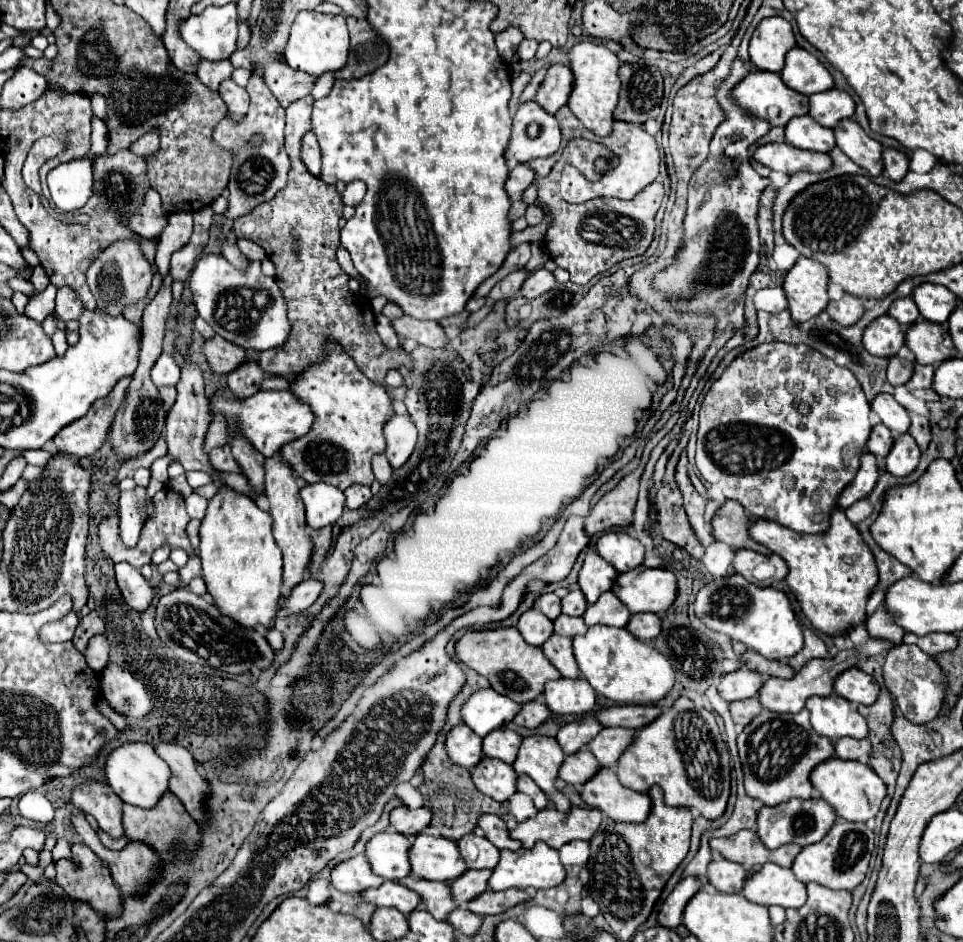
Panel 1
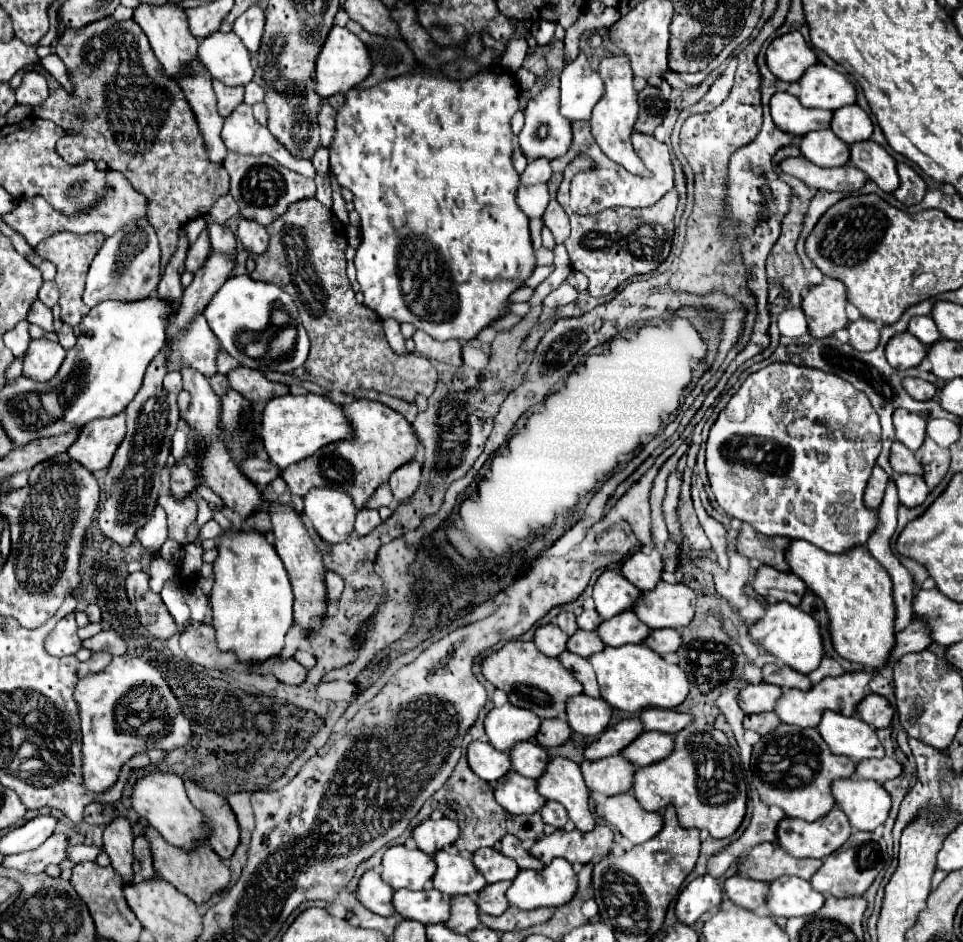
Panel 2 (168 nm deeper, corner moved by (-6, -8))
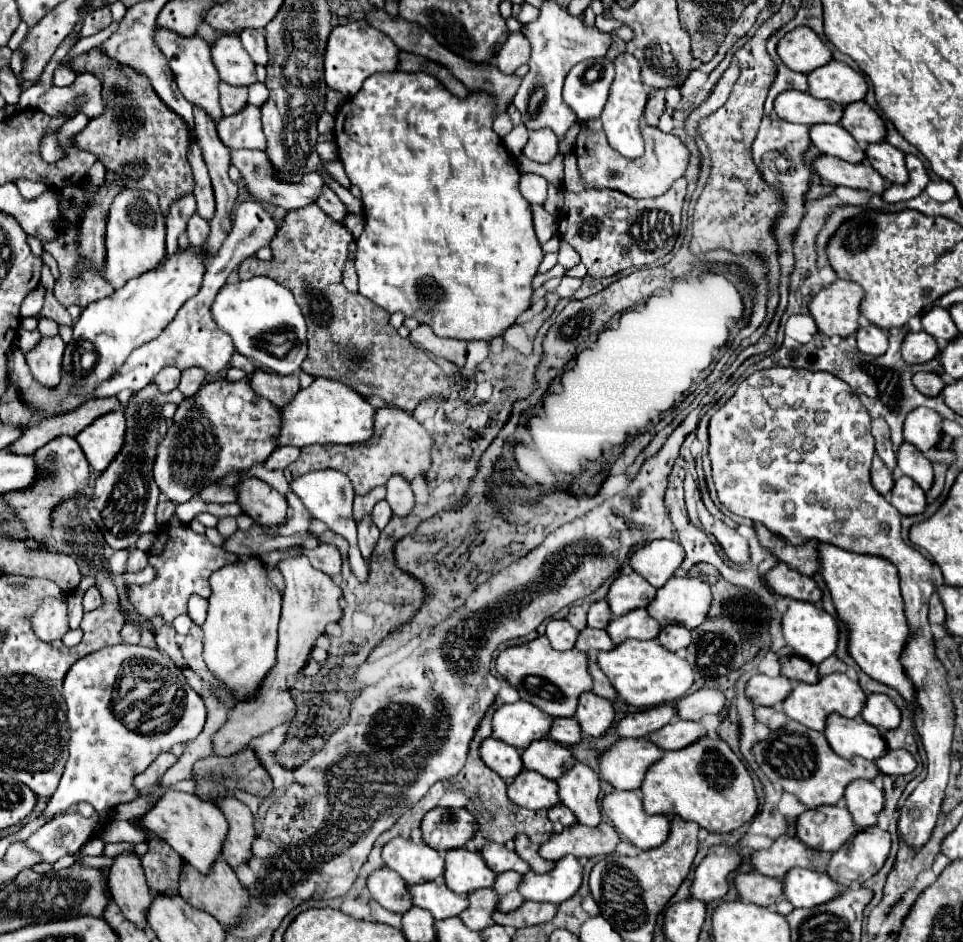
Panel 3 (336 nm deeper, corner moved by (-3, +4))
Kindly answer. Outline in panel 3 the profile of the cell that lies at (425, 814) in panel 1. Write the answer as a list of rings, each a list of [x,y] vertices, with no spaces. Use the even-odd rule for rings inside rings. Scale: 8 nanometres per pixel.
[[[433,808],[421,822],[423,840],[435,850],[465,848],[477,828],[479,824],[475,822],[475,816],[463,808]]]

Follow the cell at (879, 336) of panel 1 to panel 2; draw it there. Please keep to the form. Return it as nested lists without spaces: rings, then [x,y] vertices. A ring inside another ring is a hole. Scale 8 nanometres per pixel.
[[[908,332],[890,338],[886,344],[886,360],[890,362],[890,366],[898,370],[918,366],[924,356],[926,356],[926,346],[918,338],[910,336]]]

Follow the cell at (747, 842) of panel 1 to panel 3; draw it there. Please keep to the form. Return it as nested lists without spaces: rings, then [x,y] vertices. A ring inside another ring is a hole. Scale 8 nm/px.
[[[781,836],[773,842],[771,848],[753,852],[751,860],[761,874],[783,878],[783,874],[787,874],[787,870],[791,868],[811,868],[817,872],[825,872],[831,854],[811,850],[797,838]]]

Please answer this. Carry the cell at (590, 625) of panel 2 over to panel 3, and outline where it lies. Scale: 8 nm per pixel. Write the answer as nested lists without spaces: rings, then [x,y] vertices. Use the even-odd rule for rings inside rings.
[[[599,600],[595,604],[591,604],[589,608],[589,616],[587,616],[587,624],[589,628],[607,628],[607,622],[611,622],[611,610],[607,606],[605,600]]]

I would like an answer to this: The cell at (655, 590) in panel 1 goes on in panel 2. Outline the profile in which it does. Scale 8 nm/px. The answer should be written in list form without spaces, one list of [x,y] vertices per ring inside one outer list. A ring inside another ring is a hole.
[[[660,582],[654,590],[642,590],[634,614],[652,630],[682,628],[694,616],[694,592],[684,584]]]

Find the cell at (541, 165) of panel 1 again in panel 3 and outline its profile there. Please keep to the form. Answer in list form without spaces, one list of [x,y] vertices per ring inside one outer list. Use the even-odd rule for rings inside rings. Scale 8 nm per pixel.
[[[599,118],[587,120],[575,144],[575,152],[579,158],[579,170],[587,186],[621,190],[631,198],[657,198],[659,194],[665,194],[665,190],[671,188],[671,184],[685,174],[691,154],[687,146],[681,142],[681,138],[673,134],[665,134],[657,128],[645,126],[643,138],[645,138],[645,156],[637,160],[629,160],[609,146]]]

